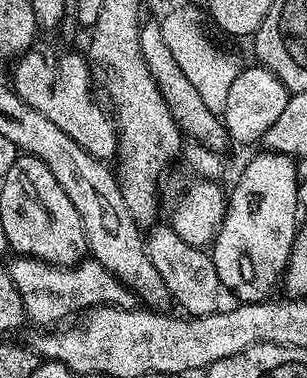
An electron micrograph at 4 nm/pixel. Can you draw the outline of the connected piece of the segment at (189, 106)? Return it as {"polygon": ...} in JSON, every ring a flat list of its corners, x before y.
{"polygon":[[144,19,140,30,140,50,147,62,148,69,151,70,153,80,157,88,164,96,164,100,172,110,172,116,178,122,178,127,182,133,190,139,202,143,207,149,217,153,224,153,226,146,229,146,228,132,224,121,209,108,207,108,199,90,196,90,194,83,185,75,178,60,171,53,171,48,167,46,166,40,162,37,161,20]]}

